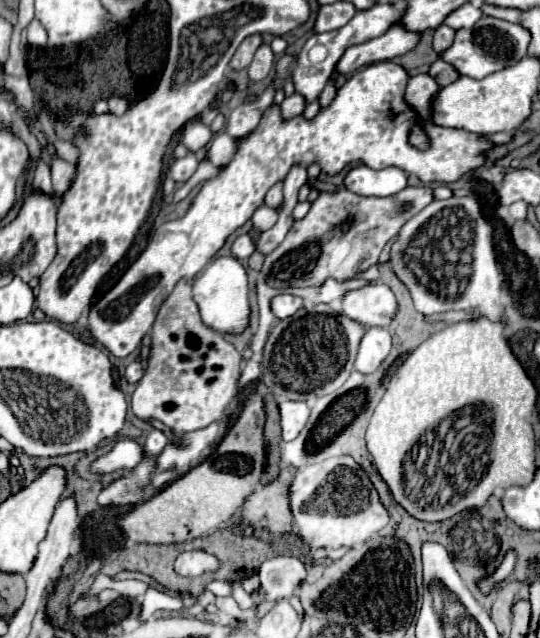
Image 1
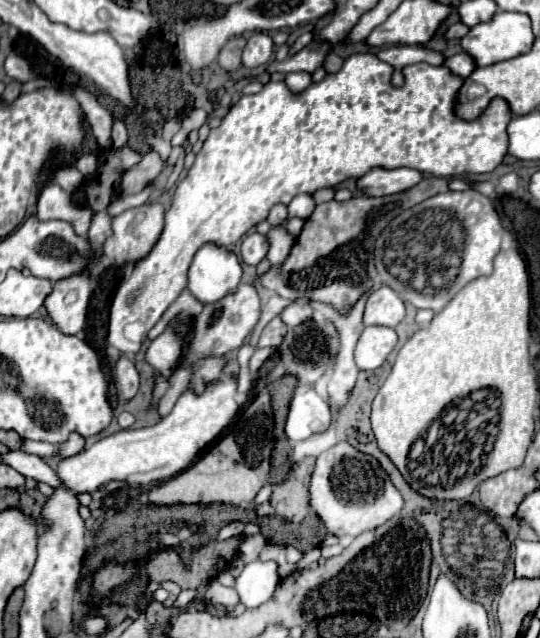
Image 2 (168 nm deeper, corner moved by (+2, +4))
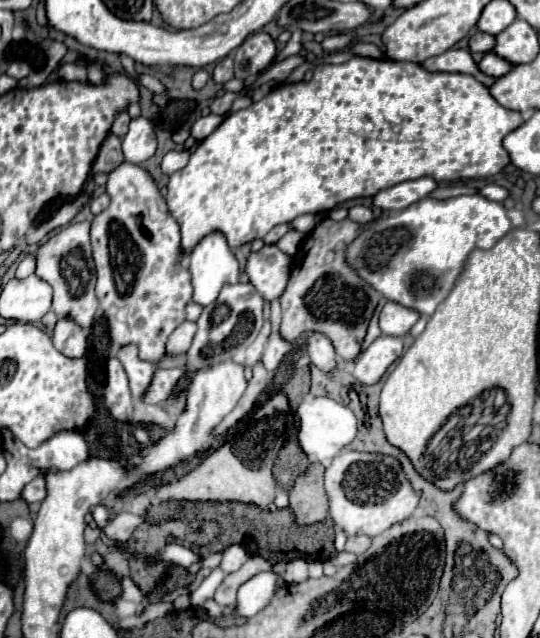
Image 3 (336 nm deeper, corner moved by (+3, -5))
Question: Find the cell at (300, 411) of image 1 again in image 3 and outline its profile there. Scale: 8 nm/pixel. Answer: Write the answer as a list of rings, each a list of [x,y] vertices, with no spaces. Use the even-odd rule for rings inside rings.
[[[308,395],[302,401],[302,405],[298,407],[298,415],[300,415],[300,433],[298,433],[300,447],[304,449],[304,453],[310,459],[328,463],[356,439],[358,427],[356,427],[354,413],[346,405],[340,405],[328,397],[310,397]]]

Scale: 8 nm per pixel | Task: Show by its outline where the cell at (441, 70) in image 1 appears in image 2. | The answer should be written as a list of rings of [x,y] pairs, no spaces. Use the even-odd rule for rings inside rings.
[[[455,54],[455,56],[451,56],[451,58],[445,58],[443,66],[449,68],[451,74],[455,74],[455,76],[459,76],[459,78],[467,78],[467,76],[475,70],[473,60],[471,60],[467,54]]]

